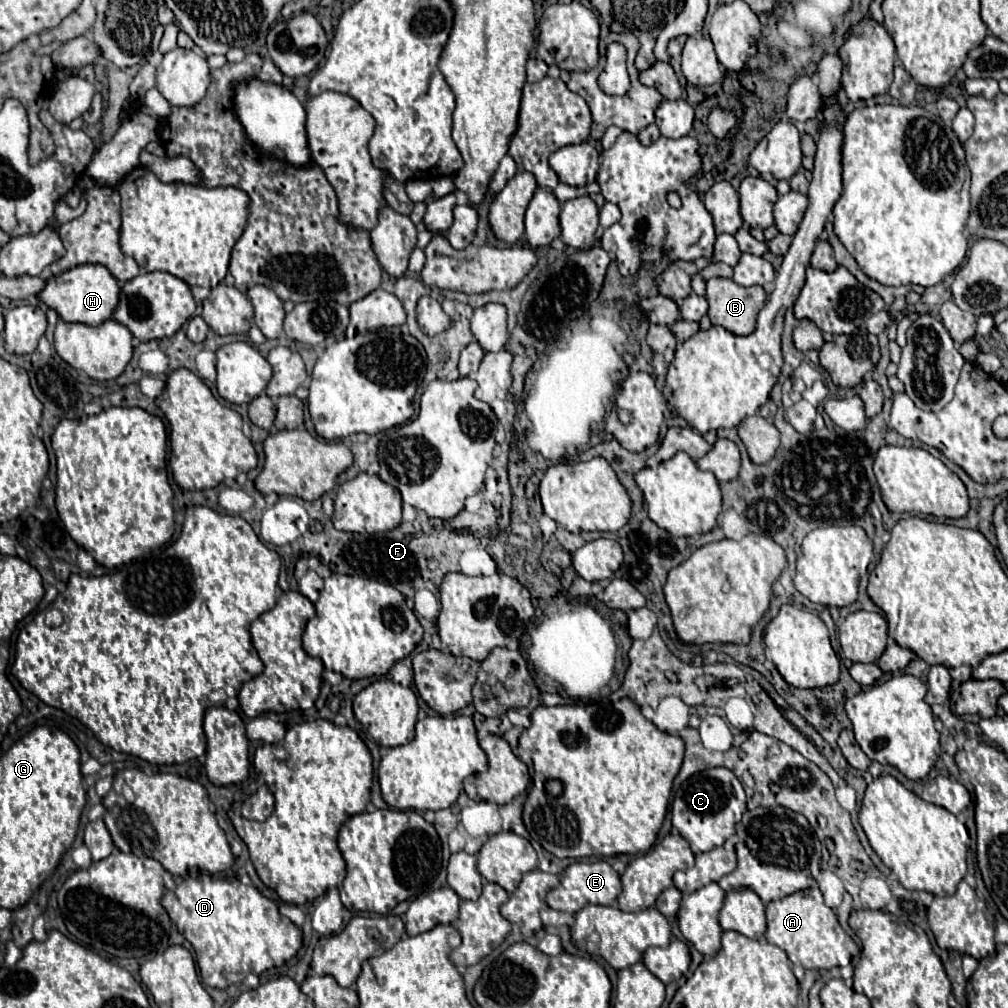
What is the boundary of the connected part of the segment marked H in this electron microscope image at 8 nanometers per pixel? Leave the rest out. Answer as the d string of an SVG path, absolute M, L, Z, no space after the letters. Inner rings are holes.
M77 265L59 275L47 279L45 289L39 293L39 301L55 309L67 323L99 325L109 319L119 301L119 285L103 265Z

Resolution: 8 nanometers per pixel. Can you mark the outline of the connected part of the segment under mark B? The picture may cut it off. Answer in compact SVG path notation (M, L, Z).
M709 279L707 303L711 325L721 325L735 335L749 335L755 329L757 313L765 305L765 291L759 285L741 287L733 279Z

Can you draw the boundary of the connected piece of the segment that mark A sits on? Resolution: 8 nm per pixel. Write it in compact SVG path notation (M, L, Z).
M809 887L779 901L771 901L767 905L765 937L771 945L781 947L795 965L801 965L805 969L845 967L851 963L851 957L859 954L857 943L841 929L833 909L825 905L819 887Z

